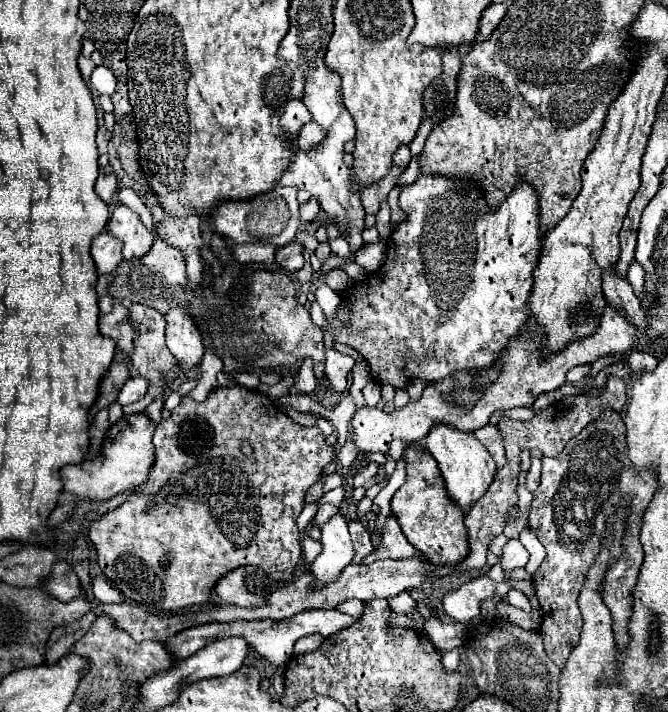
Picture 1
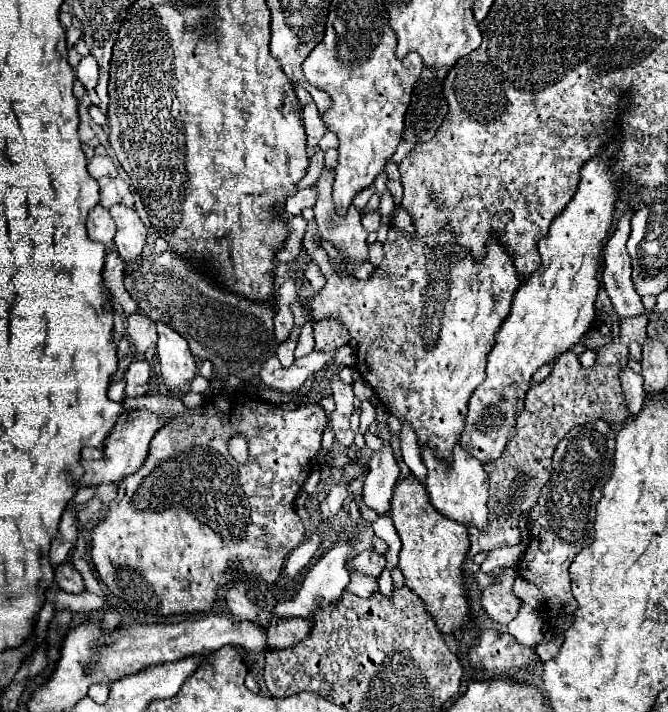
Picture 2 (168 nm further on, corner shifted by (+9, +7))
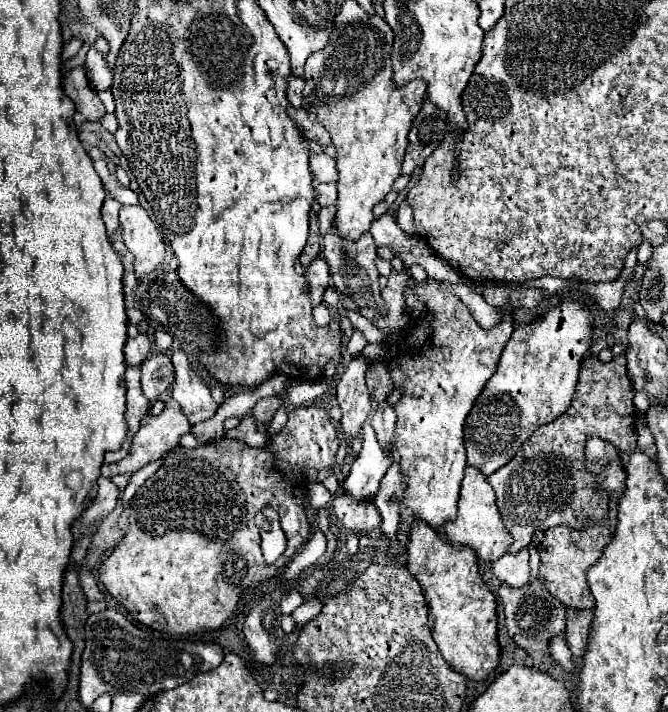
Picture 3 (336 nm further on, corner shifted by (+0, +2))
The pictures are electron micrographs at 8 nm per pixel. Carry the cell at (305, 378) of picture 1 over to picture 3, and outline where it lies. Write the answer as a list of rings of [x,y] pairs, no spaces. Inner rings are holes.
[[[324,303],[313,307],[312,314],[316,324],[320,327],[328,325],[331,321],[330,313]]]

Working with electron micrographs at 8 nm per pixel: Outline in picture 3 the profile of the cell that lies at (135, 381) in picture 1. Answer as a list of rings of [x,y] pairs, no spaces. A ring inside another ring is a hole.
[[[154,352],[150,358],[146,358],[140,370],[142,370],[142,390],[150,402],[154,402],[156,396],[164,394],[174,380],[170,356],[162,352]]]

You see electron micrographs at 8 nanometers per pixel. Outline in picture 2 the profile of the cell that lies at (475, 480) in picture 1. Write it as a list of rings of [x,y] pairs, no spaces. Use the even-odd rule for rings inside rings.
[[[459,443],[453,447],[451,461],[439,459],[437,453],[429,445],[421,447],[421,455],[423,455],[423,463],[429,471],[425,487],[429,491],[431,505],[437,507],[439,513],[443,513],[445,517],[449,517],[453,521],[459,521],[463,525],[473,523],[479,529],[483,529],[487,525],[487,499],[489,499],[489,481],[487,481],[483,463],[479,459],[475,459]]]

